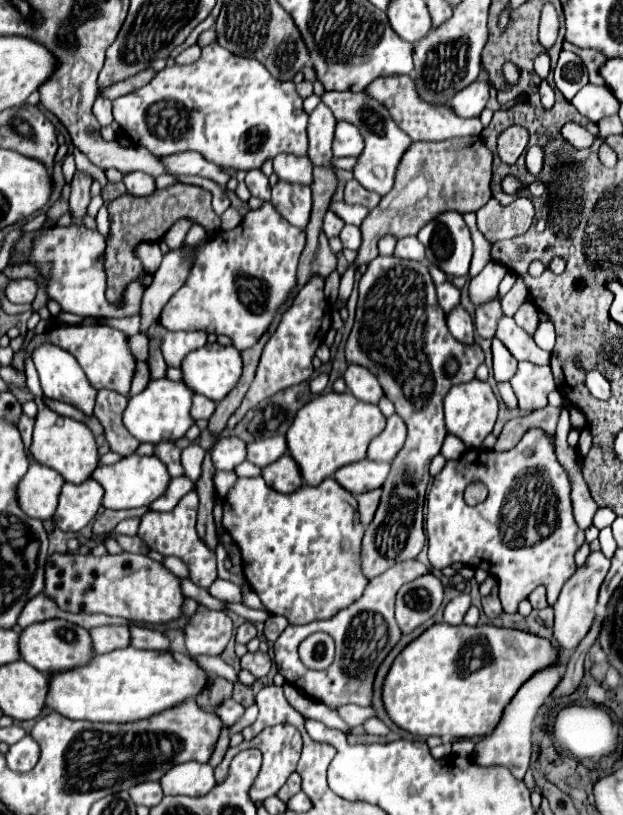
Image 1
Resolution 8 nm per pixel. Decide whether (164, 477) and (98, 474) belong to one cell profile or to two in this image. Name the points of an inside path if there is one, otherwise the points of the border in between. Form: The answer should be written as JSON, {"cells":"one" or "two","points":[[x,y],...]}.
{"cells":"one","points":[[145,471]]}

